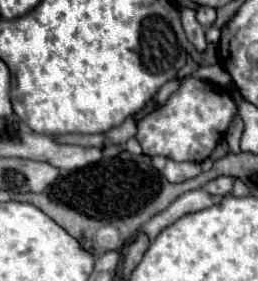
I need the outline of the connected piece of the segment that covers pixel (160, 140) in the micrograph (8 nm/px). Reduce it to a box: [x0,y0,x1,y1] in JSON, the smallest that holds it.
[135,76,235,162]

